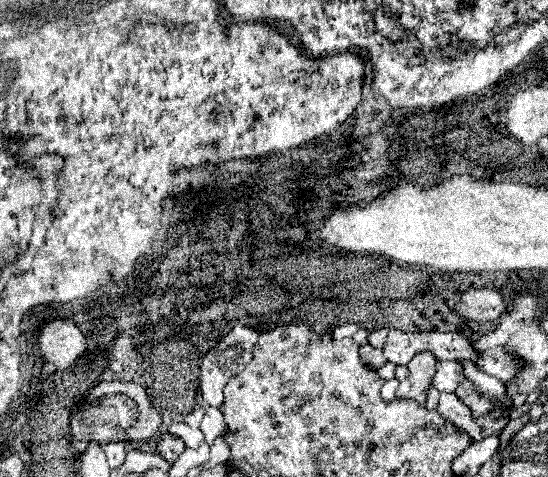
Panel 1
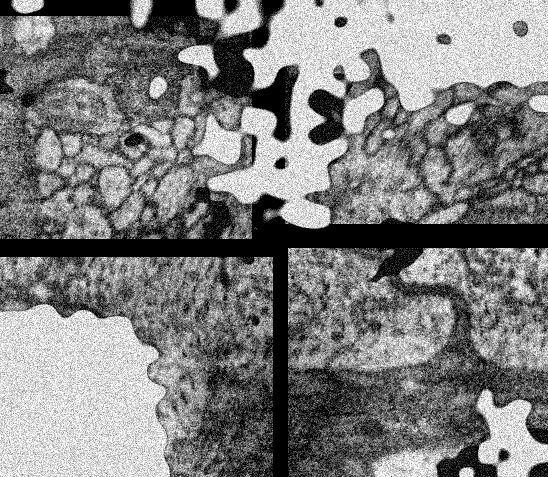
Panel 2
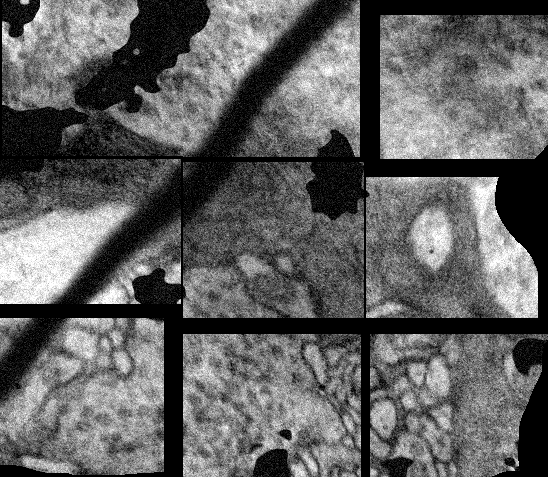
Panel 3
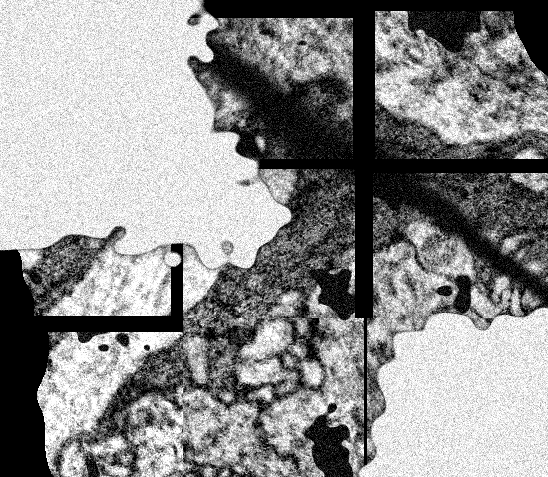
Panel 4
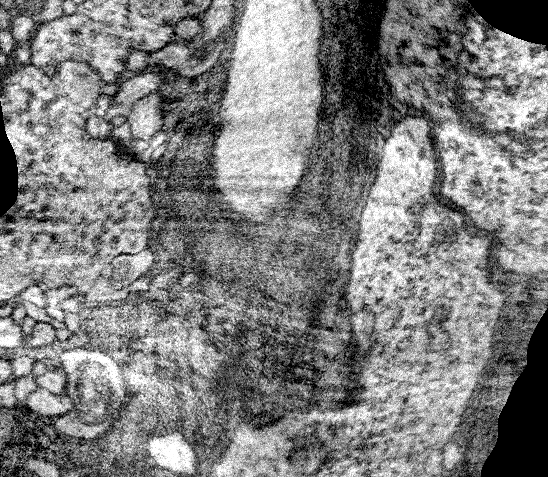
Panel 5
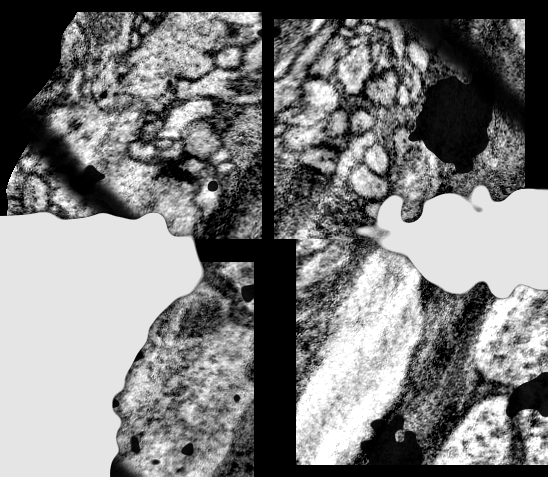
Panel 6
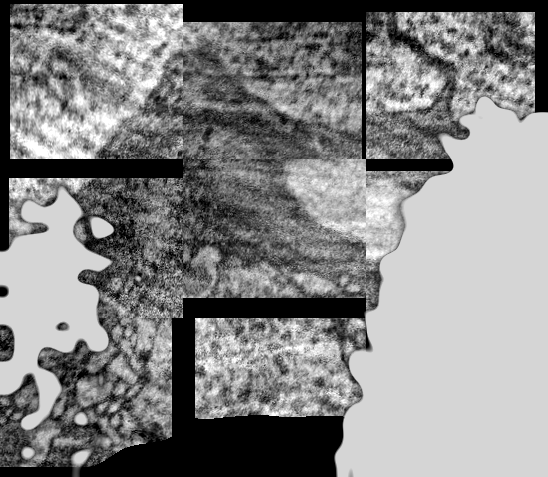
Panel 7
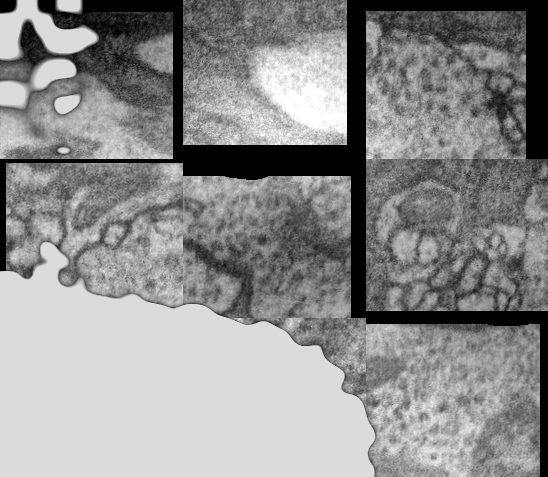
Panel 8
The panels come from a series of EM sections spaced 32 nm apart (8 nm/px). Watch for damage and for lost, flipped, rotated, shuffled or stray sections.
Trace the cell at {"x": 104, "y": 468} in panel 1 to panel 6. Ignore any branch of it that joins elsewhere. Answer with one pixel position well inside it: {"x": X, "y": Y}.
{"x": 367, "y": 186}

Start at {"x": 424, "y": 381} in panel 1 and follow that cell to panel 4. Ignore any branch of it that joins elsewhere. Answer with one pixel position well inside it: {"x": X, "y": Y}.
{"x": 250, "y": 373}

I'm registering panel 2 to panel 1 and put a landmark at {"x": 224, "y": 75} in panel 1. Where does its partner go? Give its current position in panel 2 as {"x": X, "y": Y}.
{"x": 311, "y": 290}

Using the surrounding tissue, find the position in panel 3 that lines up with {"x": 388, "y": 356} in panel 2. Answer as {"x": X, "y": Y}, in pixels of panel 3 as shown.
{"x": 186, "y": 141}

